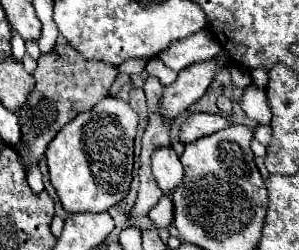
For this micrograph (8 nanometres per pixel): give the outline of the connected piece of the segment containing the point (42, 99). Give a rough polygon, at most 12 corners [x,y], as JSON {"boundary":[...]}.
{"boundary":[[56,46],[18,110],[24,170],[110,96],[118,68]]}

